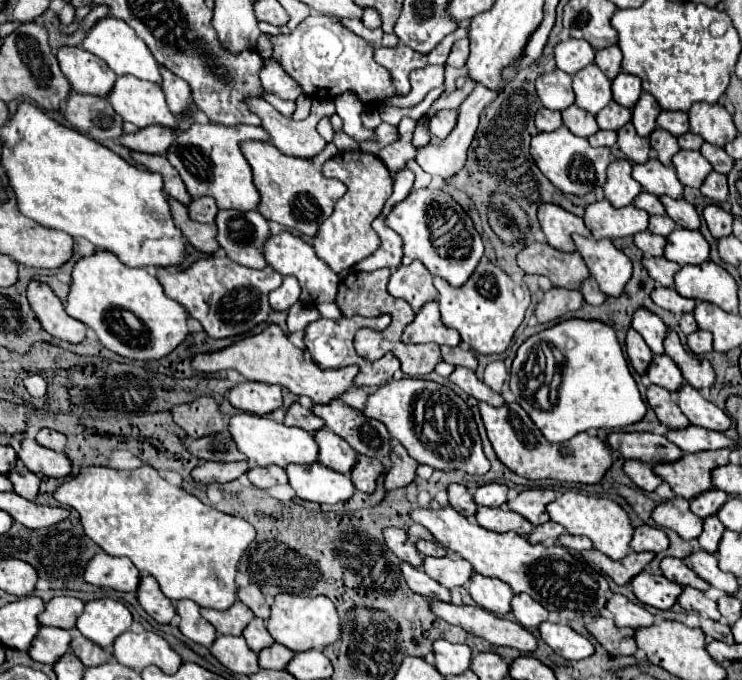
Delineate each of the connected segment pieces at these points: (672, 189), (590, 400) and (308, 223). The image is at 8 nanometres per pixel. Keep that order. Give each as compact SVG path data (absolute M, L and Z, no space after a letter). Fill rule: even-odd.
M649 159L647 163L633 165L633 177L641 183L643 191L657 197L669 195L673 199L679 199L683 195L683 185L679 183L675 169L663 165L659 159Z
M567 319L525 339L511 365L511 393L549 443L563 443L575 433L587 429L627 427L641 421L647 411L613 327L593 319ZM543 343L549 347L555 345L555 349L563 353L563 379L555 405L549 409L535 409L531 401L523 401L523 379L519 381L519 367L535 367L535 349Z
M243 141L241 151L253 169L253 183L261 195L257 211L265 219L277 221L287 229L297 229L299 233L313 237L319 229L317 225L333 213L337 199L347 191L347 187L341 181L327 179L321 175L323 161L337 155L337 147L333 143L329 143L327 149L315 157L315 163L283 155L271 143L263 141Z

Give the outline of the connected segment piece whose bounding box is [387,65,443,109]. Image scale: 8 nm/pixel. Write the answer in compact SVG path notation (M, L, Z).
M427 65L423 69L417 69L411 73L411 91L405 97L397 97L395 101L387 101L387 107L399 107L409 109L419 105L431 89L437 89L443 85L443 67Z

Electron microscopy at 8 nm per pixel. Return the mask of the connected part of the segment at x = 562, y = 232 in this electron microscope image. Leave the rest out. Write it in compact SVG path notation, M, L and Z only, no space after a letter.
M553 203L539 205L537 219L541 223L545 237L547 237L547 243L555 249L561 249L561 251L575 251L575 245L571 239L573 233L579 233L585 237L591 235L581 217L577 217L577 215L565 211L559 205L553 205Z

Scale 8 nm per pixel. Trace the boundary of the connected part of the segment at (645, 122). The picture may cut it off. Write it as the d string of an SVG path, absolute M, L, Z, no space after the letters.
M643 93L633 107L633 125L641 137L649 137L657 127L657 115L661 113L659 103L649 93Z

